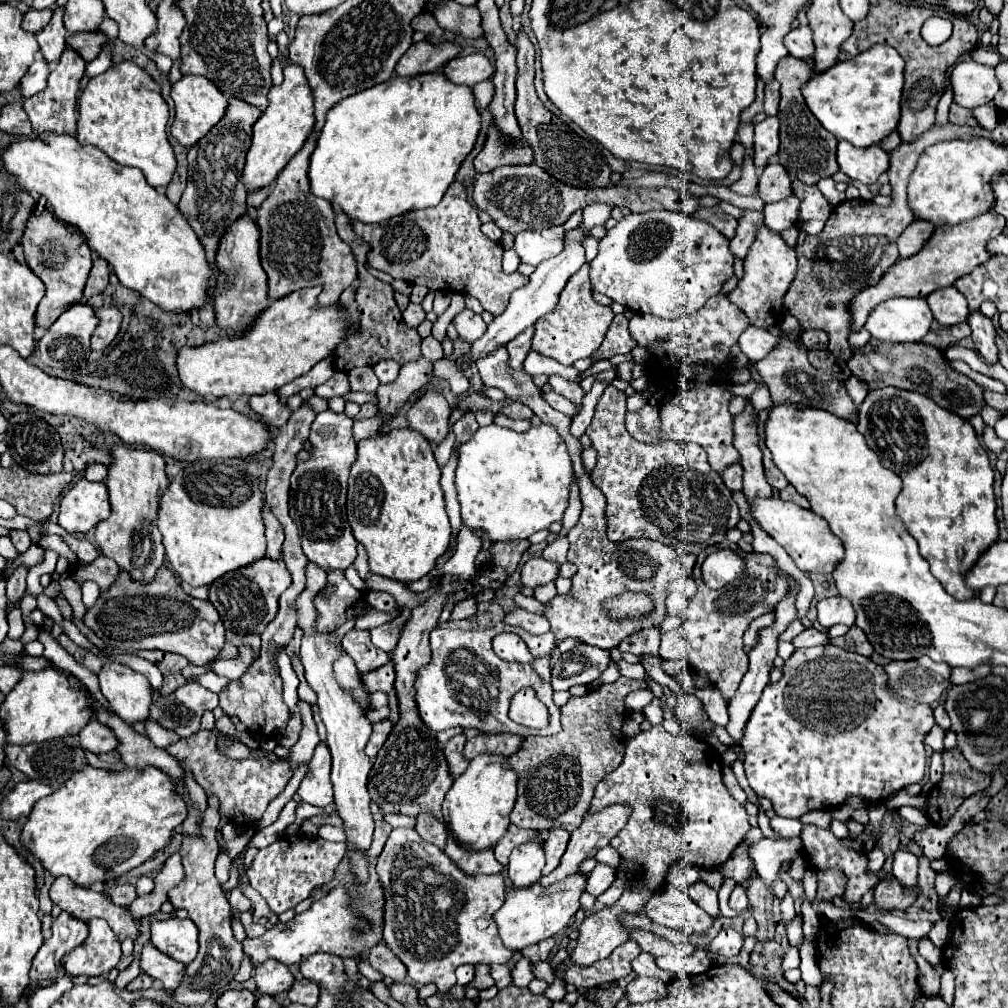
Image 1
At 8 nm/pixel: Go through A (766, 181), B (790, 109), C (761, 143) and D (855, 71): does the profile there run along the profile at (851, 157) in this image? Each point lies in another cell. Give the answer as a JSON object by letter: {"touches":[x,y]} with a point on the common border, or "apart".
{"A":"apart","B":{"touches":[836,156]},"C":"apart","D":{"touches":[857,145]}}

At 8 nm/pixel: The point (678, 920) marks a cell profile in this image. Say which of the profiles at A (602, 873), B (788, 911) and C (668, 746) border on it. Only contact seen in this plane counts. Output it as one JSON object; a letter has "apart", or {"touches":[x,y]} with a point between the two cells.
{"A":"apart","B":"apart","C":{"touches":[658,889]}}

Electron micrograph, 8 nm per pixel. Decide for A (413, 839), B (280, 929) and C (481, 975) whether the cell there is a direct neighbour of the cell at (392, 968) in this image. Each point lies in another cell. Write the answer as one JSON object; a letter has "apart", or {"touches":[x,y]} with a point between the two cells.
{"A":{"touches":[396,956]},"B":{"touches":[371,947]},"C":"apart"}

